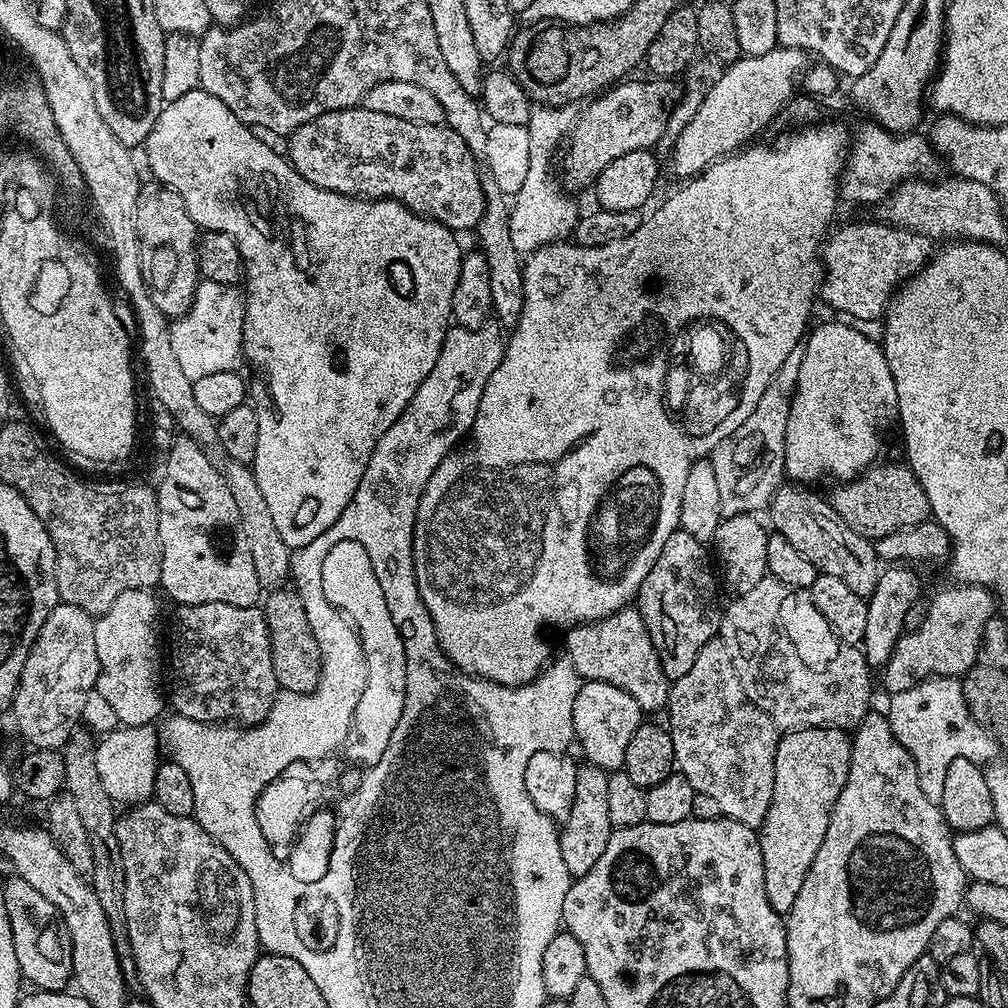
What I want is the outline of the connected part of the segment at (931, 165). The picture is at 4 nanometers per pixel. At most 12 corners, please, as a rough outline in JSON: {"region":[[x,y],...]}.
{"region":[[864,122],[840,194],[875,206],[942,161],[927,135]]}

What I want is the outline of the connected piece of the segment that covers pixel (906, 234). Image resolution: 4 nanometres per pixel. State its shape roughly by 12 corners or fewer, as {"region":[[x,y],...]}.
{"region":[[871,219],[825,239],[819,299],[879,321],[934,252]]}

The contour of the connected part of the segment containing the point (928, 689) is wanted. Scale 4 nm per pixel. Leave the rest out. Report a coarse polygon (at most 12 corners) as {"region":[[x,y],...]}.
{"region":[[955,676],[891,693],[894,738],[940,805],[954,758],[984,766],[998,745]]}

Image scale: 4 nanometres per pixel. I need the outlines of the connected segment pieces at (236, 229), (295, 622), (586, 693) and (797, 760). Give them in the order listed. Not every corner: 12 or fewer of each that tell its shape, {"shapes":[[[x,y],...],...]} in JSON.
{"shapes":[[[197,86],[142,145],[244,259],[250,467],[338,522],[434,370],[462,249],[306,182]],[[292,586],[269,591],[274,678],[313,692],[323,662],[306,606]],[[610,682],[581,683],[574,740],[587,763],[623,769],[641,722]],[[843,728],[777,739],[758,829],[766,898],[786,914],[846,786]]]}

